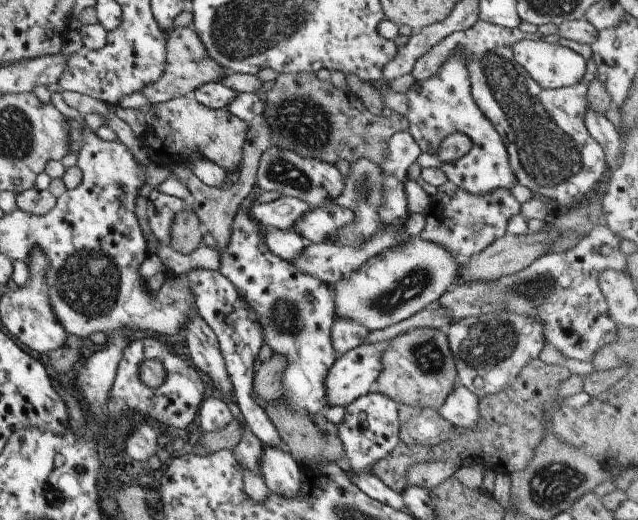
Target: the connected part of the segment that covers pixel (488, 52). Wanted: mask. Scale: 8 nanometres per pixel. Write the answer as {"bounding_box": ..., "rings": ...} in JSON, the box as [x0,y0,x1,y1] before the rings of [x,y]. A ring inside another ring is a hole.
{"bounding_box":[411,19,609,208],"rings":[[[479,19],[473,27],[452,33],[436,43],[431,51],[417,59],[411,74],[417,82],[425,81],[440,70],[451,54],[468,57],[473,99],[502,137],[517,183],[525,185],[532,193],[551,199],[557,208],[570,208],[585,202],[585,194],[591,191],[595,183],[603,182],[609,173],[603,148],[587,131],[584,120],[589,107],[588,85],[598,73],[592,47],[573,40],[562,40],[559,33],[528,33]],[[526,39],[563,42],[580,53],[586,61],[584,78],[575,85],[561,89],[542,88],[514,58],[514,43]]]}

